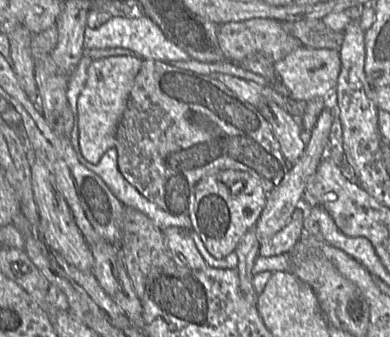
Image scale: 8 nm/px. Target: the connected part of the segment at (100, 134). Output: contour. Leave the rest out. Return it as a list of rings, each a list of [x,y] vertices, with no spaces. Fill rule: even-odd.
[[[111,56],[95,59],[89,66],[86,84],[77,101],[79,146],[89,162],[98,163],[107,150],[115,147],[117,127],[143,61],[139,56]]]

